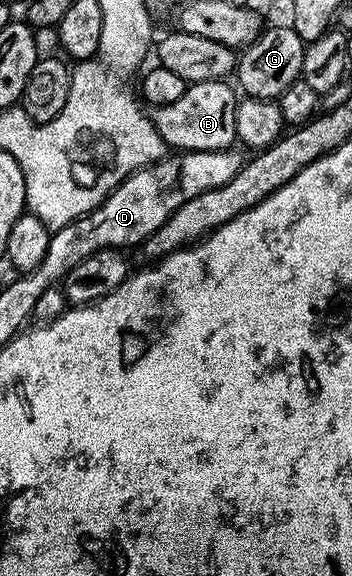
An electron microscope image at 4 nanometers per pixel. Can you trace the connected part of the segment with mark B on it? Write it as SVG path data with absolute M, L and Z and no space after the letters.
M218 79L188 84L185 95L173 103L156 105L149 116L161 135L164 146L171 151L192 153L206 149L229 149L236 144L235 107L237 89L230 80Z

